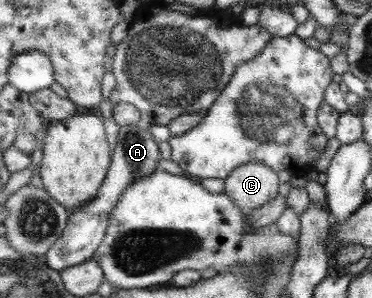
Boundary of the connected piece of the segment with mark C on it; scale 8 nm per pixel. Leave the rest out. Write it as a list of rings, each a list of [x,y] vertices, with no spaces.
[[[258,162],[237,167],[224,182],[224,191],[236,205],[249,212],[268,204],[278,191],[276,172],[269,165]]]

